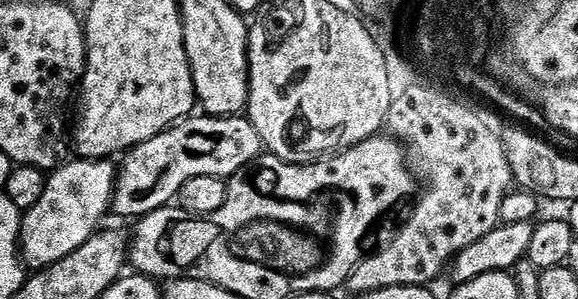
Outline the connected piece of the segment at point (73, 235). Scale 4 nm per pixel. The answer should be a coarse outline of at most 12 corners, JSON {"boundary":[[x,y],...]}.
{"boundary":[[75,158],[23,212],[34,271],[84,245],[111,210],[113,160]]}

